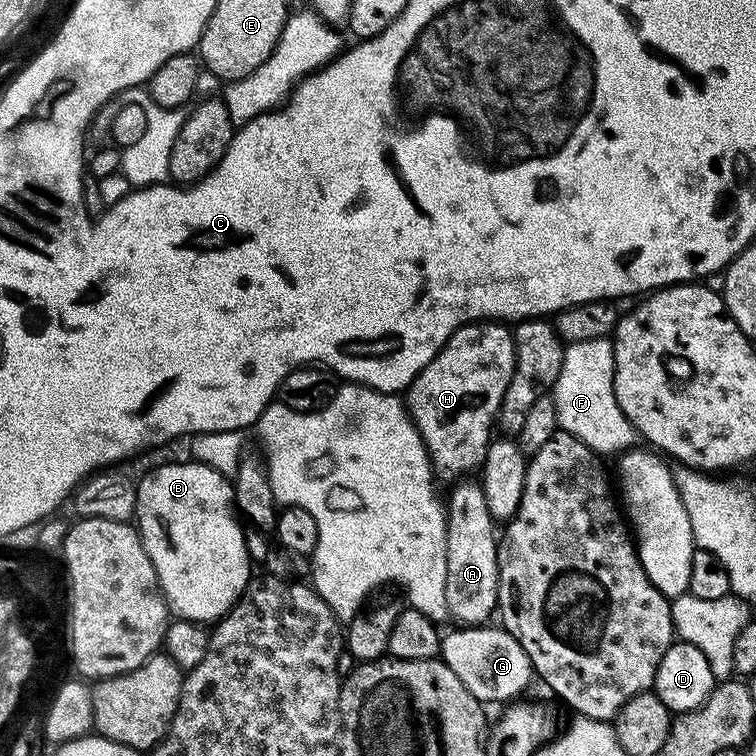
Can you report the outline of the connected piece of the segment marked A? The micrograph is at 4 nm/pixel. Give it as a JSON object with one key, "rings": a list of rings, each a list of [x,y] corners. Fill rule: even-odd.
{"rings":[[[464,478],[451,485],[452,494],[446,498],[446,570],[444,580],[444,604],[452,611],[452,616],[464,626],[480,626],[493,619],[497,611],[498,598],[498,524],[486,510],[486,494],[482,486],[472,478]]]}

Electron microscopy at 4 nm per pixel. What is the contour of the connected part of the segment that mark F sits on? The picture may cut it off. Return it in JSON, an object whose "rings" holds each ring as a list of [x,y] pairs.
{"rings":[[[594,338],[590,342],[567,345],[562,358],[562,370],[554,386],[554,399],[558,410],[559,431],[574,434],[590,450],[601,457],[615,457],[633,447],[638,440],[636,428],[622,414],[618,398],[614,398],[614,350],[611,339]]]}

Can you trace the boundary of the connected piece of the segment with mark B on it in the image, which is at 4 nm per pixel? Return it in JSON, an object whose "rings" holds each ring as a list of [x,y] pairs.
{"rings":[[[199,462],[164,464],[148,472],[135,485],[135,527],[140,541],[150,558],[164,593],[165,601],[181,620],[197,622],[219,621],[244,593],[244,587],[253,579],[253,561],[248,558],[246,542],[242,538],[239,519],[234,515],[234,493],[229,477]]]}

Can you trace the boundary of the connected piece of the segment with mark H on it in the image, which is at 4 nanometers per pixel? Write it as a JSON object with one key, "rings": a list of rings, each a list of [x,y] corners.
{"rings":[[[500,322],[463,324],[406,389],[406,407],[428,448],[437,481],[456,482],[479,469],[494,439],[502,394],[514,374],[514,342]]]}

